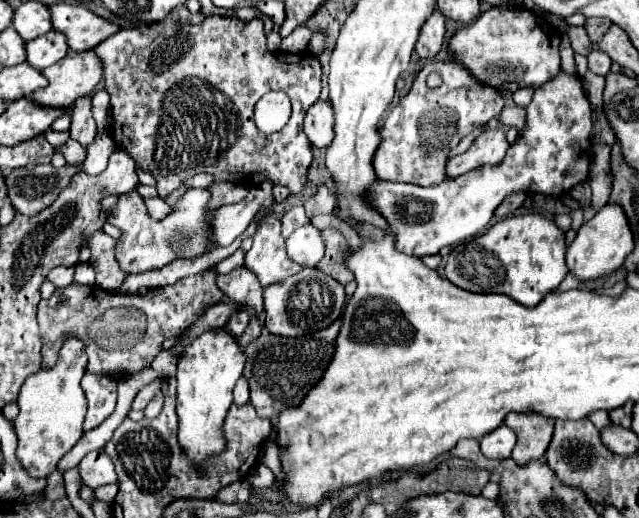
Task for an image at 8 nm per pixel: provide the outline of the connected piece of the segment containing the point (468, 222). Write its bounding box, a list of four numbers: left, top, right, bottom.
[364,72,592,256]

